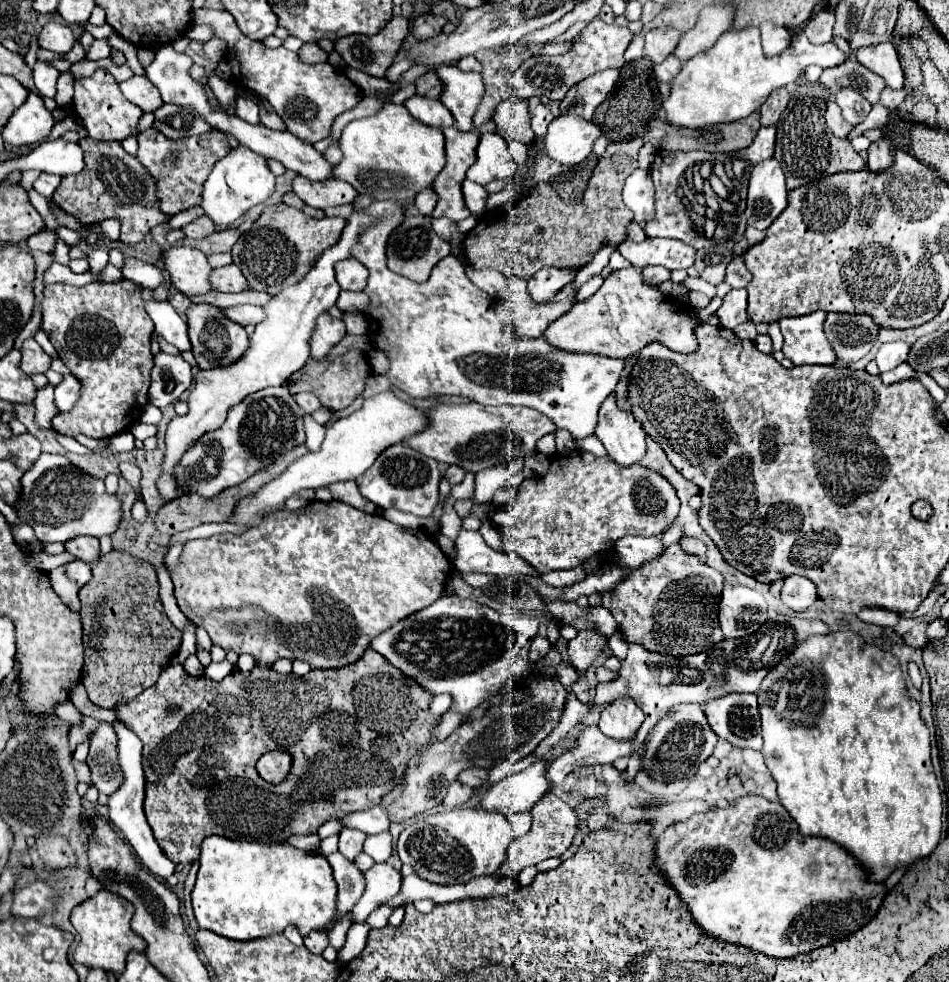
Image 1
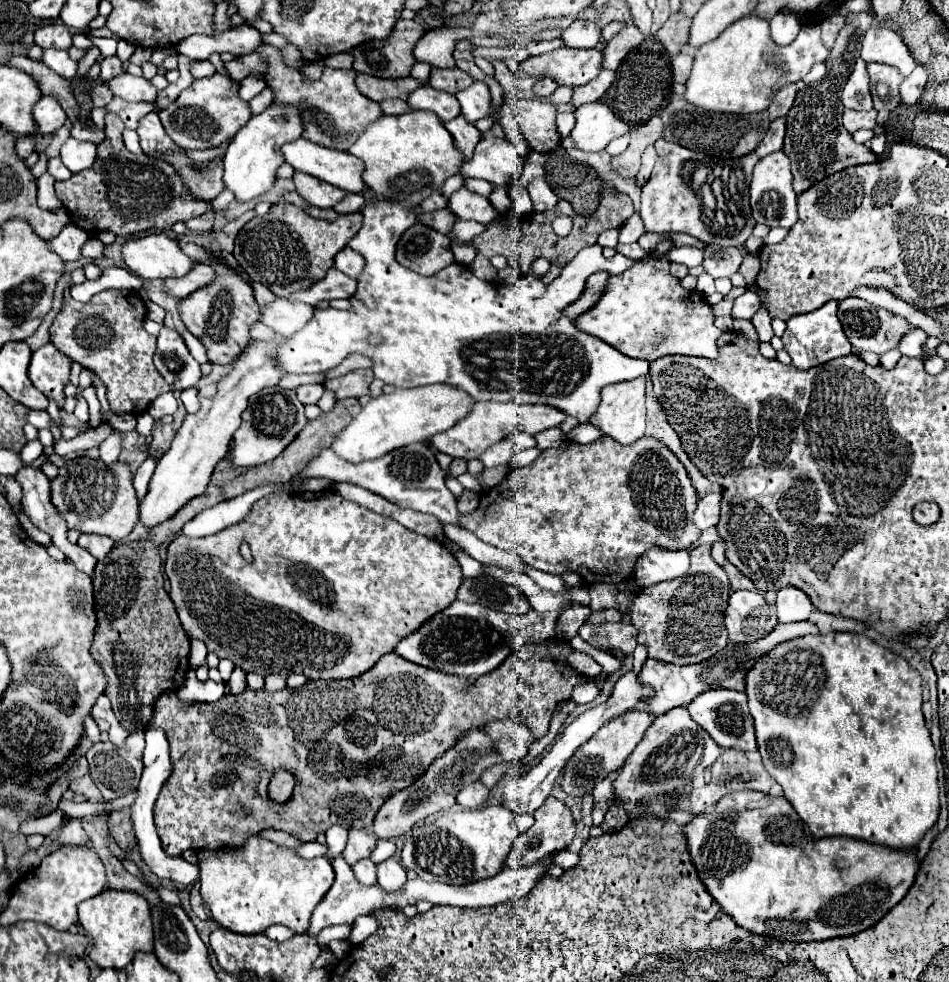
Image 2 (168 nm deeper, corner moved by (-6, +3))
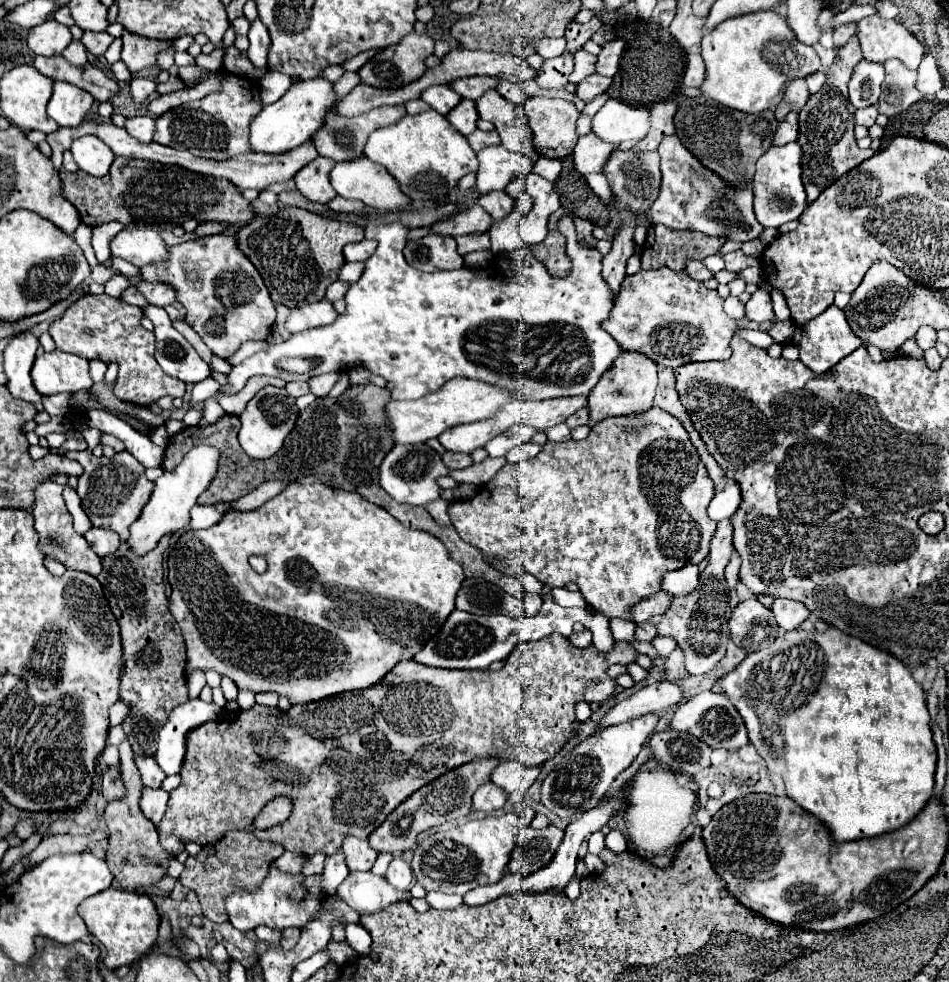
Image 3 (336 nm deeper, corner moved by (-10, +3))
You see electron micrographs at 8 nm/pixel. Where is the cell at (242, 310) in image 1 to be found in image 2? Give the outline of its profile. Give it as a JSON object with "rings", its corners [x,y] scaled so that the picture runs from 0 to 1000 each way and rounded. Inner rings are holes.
{"rings":[[[292,304],[290,309],[275,313],[275,329],[283,331],[298,343],[307,343],[328,327],[330,317],[332,317],[330,311],[317,307]]]}

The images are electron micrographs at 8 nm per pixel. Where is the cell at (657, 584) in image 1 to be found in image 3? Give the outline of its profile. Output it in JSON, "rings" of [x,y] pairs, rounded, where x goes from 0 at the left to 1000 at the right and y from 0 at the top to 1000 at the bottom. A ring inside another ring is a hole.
{"rings":[[[762,529],[756,533],[749,561],[745,565],[745,577],[737,586],[739,594],[734,596],[734,602],[728,602],[726,606],[709,608],[703,624],[699,624],[697,632],[692,634],[694,647],[705,647],[713,653],[713,659],[720,663],[722,681],[726,687],[743,687],[764,669],[764,661],[768,655],[766,632],[770,626],[770,616],[768,616],[770,606],[768,606],[768,598],[766,598],[762,581],[772,563],[770,543],[772,539],[770,539],[768,529]]]}

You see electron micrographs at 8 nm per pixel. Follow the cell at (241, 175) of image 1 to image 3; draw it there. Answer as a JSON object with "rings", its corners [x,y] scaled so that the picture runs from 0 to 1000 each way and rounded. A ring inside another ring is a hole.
{"rings":[[[332,78],[332,80],[323,80],[323,82],[311,82],[307,87],[307,91],[294,103],[277,109],[267,119],[264,154],[281,156],[281,158],[296,158],[296,156],[302,156],[302,154],[319,148],[340,127],[340,119],[351,105],[353,105],[353,93],[345,80]]]}

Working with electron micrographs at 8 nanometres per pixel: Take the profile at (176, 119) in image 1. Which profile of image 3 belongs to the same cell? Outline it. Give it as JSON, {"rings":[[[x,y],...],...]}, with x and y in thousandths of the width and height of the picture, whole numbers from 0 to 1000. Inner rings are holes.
{"rings":[[[246,74],[233,76],[231,85],[233,85],[231,93],[222,93],[210,103],[195,105],[191,109],[172,115],[165,121],[165,135],[161,144],[187,152],[197,152],[208,160],[218,160],[229,164],[248,160],[252,156],[260,156],[262,125],[277,109],[273,87],[262,78],[254,78]]]}

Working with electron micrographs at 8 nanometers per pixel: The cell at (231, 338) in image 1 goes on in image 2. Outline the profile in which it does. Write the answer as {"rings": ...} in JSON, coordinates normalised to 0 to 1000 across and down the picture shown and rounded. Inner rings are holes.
{"rings":[[[216,254],[218,258],[218,270],[227,276],[227,286],[220,292],[203,296],[199,302],[195,302],[187,317],[191,321],[191,327],[203,339],[218,355],[218,364],[222,370],[229,372],[243,372],[256,355],[262,351],[264,341],[262,333],[275,325],[275,315],[267,302],[264,288],[252,280],[248,274],[239,272],[233,262],[229,262],[224,256]]]}

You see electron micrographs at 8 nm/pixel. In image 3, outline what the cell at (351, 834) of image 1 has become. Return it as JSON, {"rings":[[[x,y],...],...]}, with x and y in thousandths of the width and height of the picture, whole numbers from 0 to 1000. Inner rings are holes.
{"rings":[[[364,852],[361,856],[361,869],[366,875],[366,883],[370,887],[389,887],[397,875],[397,867],[393,867],[387,858],[387,854],[376,854],[376,852]]]}

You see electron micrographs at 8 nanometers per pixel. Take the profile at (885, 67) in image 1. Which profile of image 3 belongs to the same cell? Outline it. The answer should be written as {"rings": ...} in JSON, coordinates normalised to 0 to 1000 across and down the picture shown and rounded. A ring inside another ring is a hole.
{"rings":[[[924,15],[909,17],[903,21],[903,34],[909,58],[922,64],[947,60],[954,68],[966,70],[975,56],[975,50],[966,38],[941,19],[928,19]]]}

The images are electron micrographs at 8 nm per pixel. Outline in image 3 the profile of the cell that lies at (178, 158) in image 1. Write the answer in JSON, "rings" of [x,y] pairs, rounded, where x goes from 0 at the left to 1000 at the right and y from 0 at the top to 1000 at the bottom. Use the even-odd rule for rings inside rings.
{"rings":[[[144,117],[134,121],[132,131],[136,133],[136,137],[146,142],[149,146],[159,146],[163,137],[163,121],[157,117]]]}

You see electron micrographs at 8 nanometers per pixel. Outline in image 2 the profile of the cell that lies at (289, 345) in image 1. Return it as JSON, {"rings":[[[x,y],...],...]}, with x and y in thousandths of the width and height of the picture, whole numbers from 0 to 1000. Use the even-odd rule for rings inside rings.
{"rings":[[[292,341],[290,347],[283,347],[283,349],[267,347],[256,357],[256,362],[248,368],[243,380],[237,382],[229,390],[231,392],[229,402],[222,406],[212,406],[212,419],[208,423],[197,423],[197,427],[193,429],[191,437],[187,439],[178,459],[165,471],[163,482],[157,490],[155,504],[146,510],[146,533],[149,535],[159,539],[159,537],[180,529],[195,512],[199,512],[203,506],[212,504],[218,498],[218,492],[224,484],[227,474],[241,459],[241,449],[254,431],[254,423],[260,414],[260,406],[279,394],[292,392],[294,386],[300,382],[283,366],[283,357],[288,357],[294,347],[298,347],[296,341]]]}

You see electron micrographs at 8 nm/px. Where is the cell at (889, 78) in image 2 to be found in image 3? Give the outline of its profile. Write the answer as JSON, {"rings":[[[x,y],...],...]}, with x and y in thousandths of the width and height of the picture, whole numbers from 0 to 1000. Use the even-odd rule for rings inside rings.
{"rings":[[[937,60],[933,64],[933,82],[928,91],[928,101],[924,103],[926,115],[941,119],[954,113],[964,103],[973,101],[973,97],[964,91],[966,72],[956,70],[949,62]]]}

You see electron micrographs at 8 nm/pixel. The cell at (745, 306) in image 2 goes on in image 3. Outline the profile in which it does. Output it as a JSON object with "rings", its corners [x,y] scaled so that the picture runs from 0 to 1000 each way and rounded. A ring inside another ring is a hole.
{"rings":[[[798,294],[791,300],[791,304],[787,307],[787,311],[785,311],[785,321],[787,321],[787,325],[798,327],[798,329],[804,329],[804,327],[815,325],[817,321],[815,321],[815,311],[812,311],[810,296]]]}

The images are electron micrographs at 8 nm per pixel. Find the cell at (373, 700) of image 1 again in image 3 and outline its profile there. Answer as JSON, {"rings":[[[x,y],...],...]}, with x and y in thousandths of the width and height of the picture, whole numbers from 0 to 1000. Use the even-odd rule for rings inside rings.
{"rings":[[[581,645],[574,651],[568,653],[555,653],[543,659],[543,663],[536,667],[536,671],[532,673],[530,681],[526,683],[482,683],[482,681],[456,681],[452,677],[444,677],[439,673],[423,673],[418,675],[410,687],[406,687],[406,691],[401,691],[401,696],[397,696],[397,700],[387,700],[380,704],[370,704],[370,706],[359,706],[359,708],[351,708],[345,712],[336,712],[330,716],[319,716],[319,718],[307,718],[302,724],[294,722],[294,720],[279,720],[269,716],[264,722],[254,722],[248,726],[246,732],[233,732],[227,736],[214,736],[212,740],[208,740],[208,744],[199,744],[199,753],[197,753],[197,767],[195,767],[195,775],[191,781],[191,799],[187,803],[182,803],[178,808],[178,818],[176,818],[176,826],[170,834],[170,838],[165,840],[165,848],[168,848],[168,858],[170,863],[174,863],[174,867],[178,867],[178,871],[189,871],[195,860],[199,856],[212,858],[212,860],[220,860],[220,858],[229,858],[231,854],[235,854],[235,850],[243,844],[258,844],[264,846],[267,850],[271,850],[277,856],[288,856],[288,858],[296,858],[302,867],[311,867],[311,869],[319,869],[319,871],[332,871],[336,867],[340,867],[342,871],[353,869],[361,854],[366,850],[374,850],[378,854],[387,854],[389,848],[395,846],[395,842],[399,842],[406,832],[423,818],[427,816],[433,808],[437,808],[442,801],[454,797],[456,793],[460,793],[463,789],[467,789],[469,785],[484,781],[488,777],[494,777],[498,773],[505,771],[526,771],[526,773],[545,773],[551,779],[568,779],[576,773],[581,773],[604,748],[604,734],[606,734],[606,716],[608,714],[621,714],[621,716],[635,716],[640,714],[646,704],[648,704],[648,693],[640,689],[640,679],[646,675],[654,675],[661,677],[665,673],[669,673],[669,661],[659,655],[659,653],[650,653],[646,657],[646,663],[642,665],[631,665],[625,657],[619,661],[608,661],[606,657],[602,657],[602,653],[589,645]],[[292,810],[302,810],[309,814],[309,826],[305,830],[302,836],[298,836],[298,840],[290,840],[286,844],[273,846],[267,842],[267,834],[271,832],[271,828]]]}

